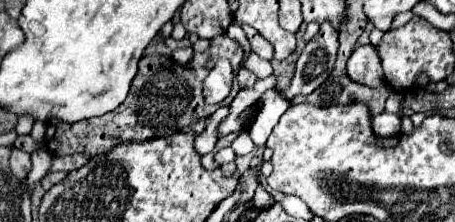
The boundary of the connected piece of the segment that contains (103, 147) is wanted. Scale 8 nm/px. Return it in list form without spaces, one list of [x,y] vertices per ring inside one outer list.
[[[227,33],[223,35],[215,35],[211,39],[211,47],[205,53],[195,53],[189,59],[189,67],[183,67],[177,63],[177,71],[175,71],[175,63],[171,57],[163,57],[163,55],[145,55],[139,61],[139,71],[133,79],[131,91],[125,99],[125,103],[121,103],[115,111],[103,115],[103,117],[95,117],[89,121],[79,121],[79,123],[59,123],[57,119],[51,119],[47,125],[47,135],[45,135],[45,145],[49,149],[51,155],[71,155],[71,153],[85,153],[89,157],[95,155],[103,155],[105,151],[109,151],[111,147],[119,145],[119,143],[129,143],[129,141],[147,141],[147,139],[155,139],[155,137],[167,137],[173,135],[175,131],[181,131],[193,123],[197,123],[199,119],[209,117],[217,105],[205,105],[203,101],[203,79],[207,75],[203,75],[203,71],[211,71],[211,67],[215,65],[217,59],[227,57],[233,65],[234,77],[231,93],[221,102],[229,105],[235,98],[235,95],[241,90],[237,81],[237,73],[240,69],[239,61],[243,59],[243,49],[237,41],[229,39]]]

